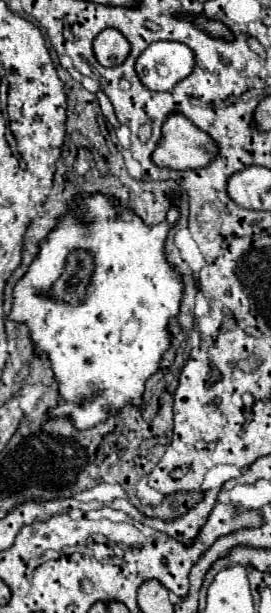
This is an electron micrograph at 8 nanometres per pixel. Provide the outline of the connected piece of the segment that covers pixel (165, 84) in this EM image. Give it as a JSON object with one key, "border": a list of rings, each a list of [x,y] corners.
{"border":[[[153,42],[137,60],[137,74],[149,90],[171,90],[195,68],[195,54],[181,42]]]}

